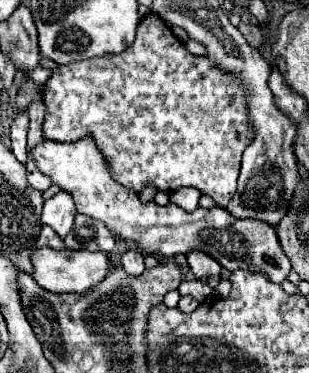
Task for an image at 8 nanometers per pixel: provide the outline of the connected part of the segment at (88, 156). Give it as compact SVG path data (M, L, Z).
M91 138L69 144L43 140L43 144L33 148L33 158L39 170L47 174L53 184L73 196L77 212L103 220L111 232L119 234L125 242L133 242L147 254L161 254L171 258L175 254L185 254L187 250L197 248L213 256L229 272L239 268L249 272L263 272L275 284L281 284L291 270L289 258L281 250L271 224L263 224L259 220L235 220L231 224L231 216L225 208L219 206L211 210L199 206L195 212L185 212L173 202L167 206L157 206L155 202L141 204L135 192L111 178L107 164Z

